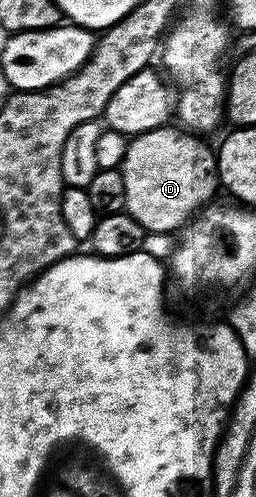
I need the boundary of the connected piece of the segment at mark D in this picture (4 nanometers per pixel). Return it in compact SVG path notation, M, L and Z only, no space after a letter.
M154 127L128 139L122 170L124 173L124 206L126 215L139 223L145 232L172 231L183 228L203 208L213 202L214 196L204 191L214 183L214 155L208 152L201 136L188 131Z

